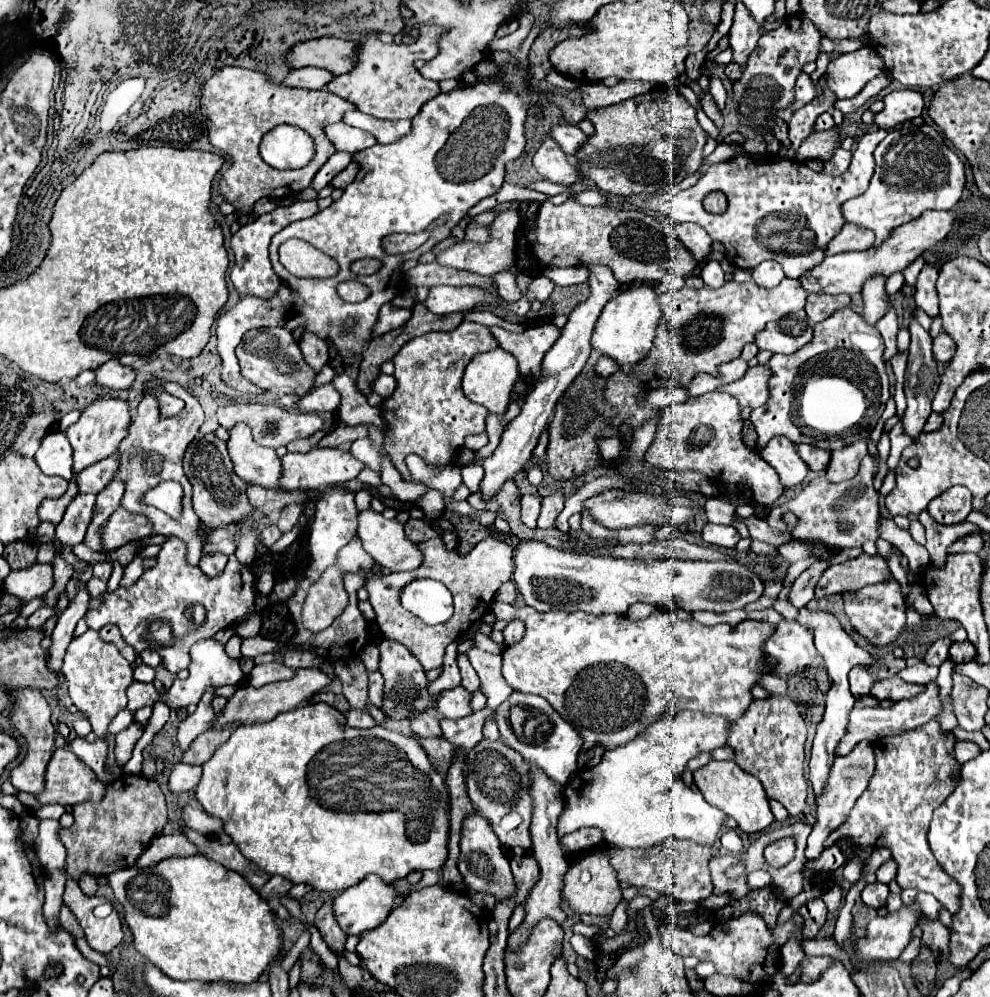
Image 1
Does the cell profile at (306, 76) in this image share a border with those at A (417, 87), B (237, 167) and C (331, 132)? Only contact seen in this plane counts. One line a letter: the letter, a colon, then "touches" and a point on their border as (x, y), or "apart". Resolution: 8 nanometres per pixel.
A: touches (328, 82)
B: touches (300, 87)
C: apart

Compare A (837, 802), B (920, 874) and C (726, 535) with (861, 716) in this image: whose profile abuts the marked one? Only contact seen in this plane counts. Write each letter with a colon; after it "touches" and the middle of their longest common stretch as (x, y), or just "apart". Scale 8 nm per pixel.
A: touches (853, 747)
B: touches (903, 731)
C: apart

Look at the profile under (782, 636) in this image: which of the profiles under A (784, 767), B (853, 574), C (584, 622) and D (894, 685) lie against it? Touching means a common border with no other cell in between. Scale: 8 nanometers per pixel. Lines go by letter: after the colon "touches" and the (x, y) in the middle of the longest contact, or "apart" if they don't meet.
A: touches (777, 677)
B: apart
C: touches (762, 649)
D: apart

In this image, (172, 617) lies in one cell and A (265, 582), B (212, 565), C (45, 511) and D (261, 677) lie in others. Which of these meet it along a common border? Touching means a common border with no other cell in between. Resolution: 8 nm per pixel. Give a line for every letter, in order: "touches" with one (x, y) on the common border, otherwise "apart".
A: touches (255, 585)
B: touches (218, 574)
C: apart
D: apart

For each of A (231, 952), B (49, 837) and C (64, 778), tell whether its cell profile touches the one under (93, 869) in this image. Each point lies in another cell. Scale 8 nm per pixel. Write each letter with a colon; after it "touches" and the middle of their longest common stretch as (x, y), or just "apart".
A: touches (121, 868)
B: touches (63, 846)
C: touches (93, 800)

